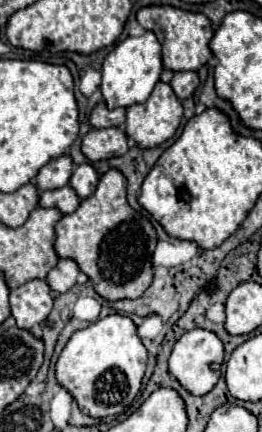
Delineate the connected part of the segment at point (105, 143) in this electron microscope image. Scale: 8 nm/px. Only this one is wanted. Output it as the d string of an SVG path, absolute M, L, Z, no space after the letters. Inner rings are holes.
M120 128L90 130L82 140L82 154L88 162L108 160L110 156L122 156L128 152L128 138Z

